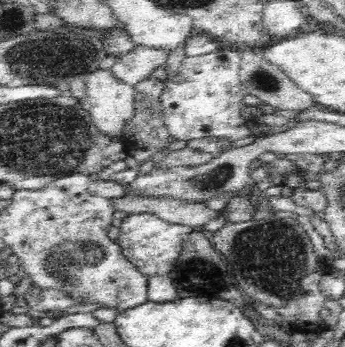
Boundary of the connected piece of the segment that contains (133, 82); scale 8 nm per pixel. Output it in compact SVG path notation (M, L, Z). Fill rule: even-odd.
M135 47L116 59L111 67L111 74L122 83L135 87L158 67L162 67L168 59L170 51L161 49L148 49L147 47Z

